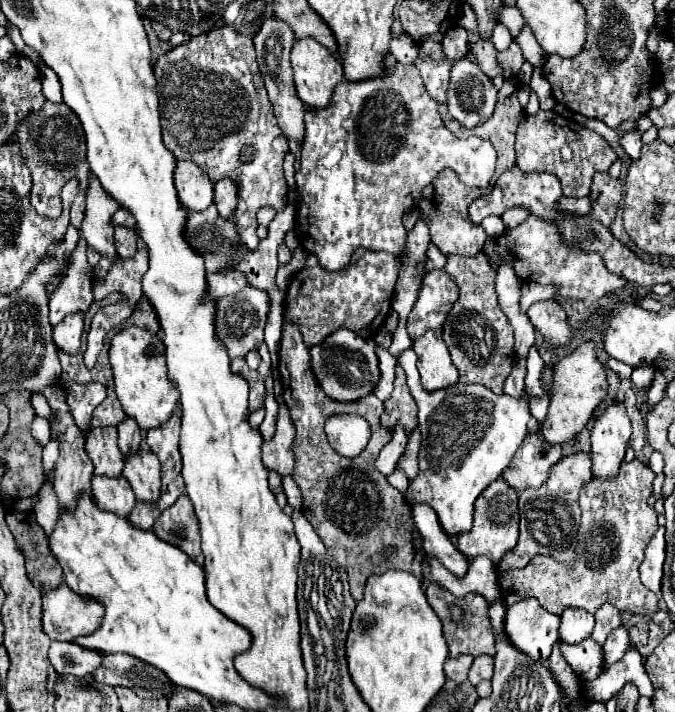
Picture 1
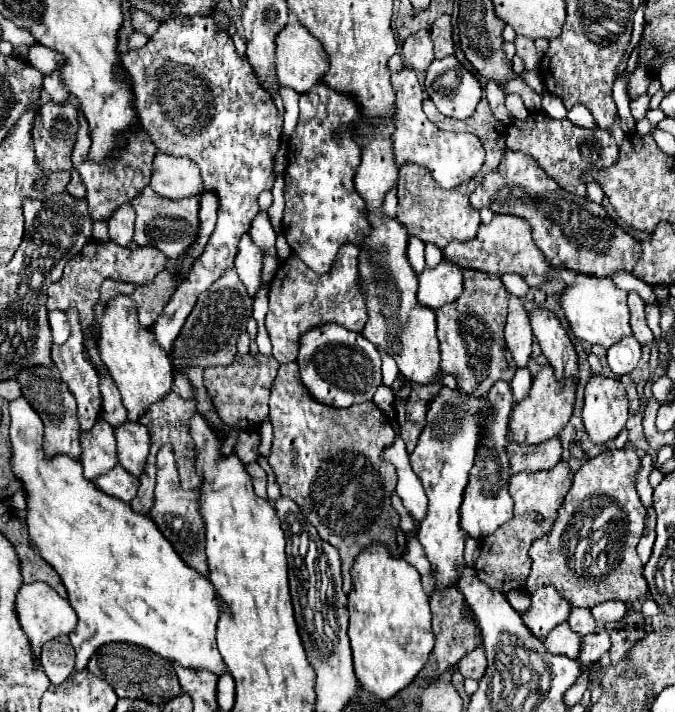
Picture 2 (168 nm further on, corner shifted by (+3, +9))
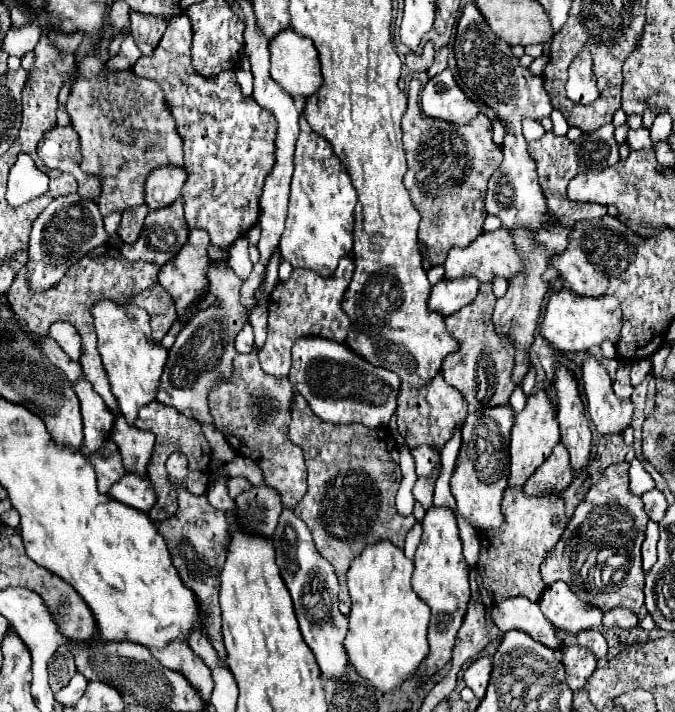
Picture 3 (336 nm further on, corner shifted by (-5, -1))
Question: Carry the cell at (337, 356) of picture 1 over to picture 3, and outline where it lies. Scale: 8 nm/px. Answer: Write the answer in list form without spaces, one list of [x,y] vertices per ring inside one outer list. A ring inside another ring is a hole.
[[[320,336],[296,340],[292,346],[292,370],[288,378],[292,380],[294,390],[308,400],[312,412],[326,422],[358,422],[368,428],[386,428],[396,412],[400,378],[390,370],[368,364],[350,348],[334,340],[324,340]]]

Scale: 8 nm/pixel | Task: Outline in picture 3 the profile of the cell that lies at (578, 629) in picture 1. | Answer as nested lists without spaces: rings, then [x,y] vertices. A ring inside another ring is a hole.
[[[584,630],[584,632],[580,632],[578,634],[578,644],[584,646],[584,648],[588,648],[598,660],[606,658],[608,646],[606,646],[604,636],[598,630]]]

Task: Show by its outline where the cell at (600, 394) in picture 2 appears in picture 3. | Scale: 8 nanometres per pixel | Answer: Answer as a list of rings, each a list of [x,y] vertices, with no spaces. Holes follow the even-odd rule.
[[[586,354],[582,360],[582,386],[588,400],[588,414],[600,434],[618,434],[632,422],[632,402],[618,398],[606,368]]]

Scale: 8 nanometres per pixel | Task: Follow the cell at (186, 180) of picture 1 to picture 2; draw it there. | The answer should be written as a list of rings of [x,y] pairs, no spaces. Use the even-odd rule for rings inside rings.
[[[158,152],[154,158],[152,168],[152,180],[150,186],[160,196],[170,200],[182,200],[188,196],[200,196],[200,168],[190,158],[170,156],[164,152]]]

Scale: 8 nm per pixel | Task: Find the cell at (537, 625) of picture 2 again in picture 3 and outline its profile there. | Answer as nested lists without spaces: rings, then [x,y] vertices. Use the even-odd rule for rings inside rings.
[[[554,582],[552,586],[548,586],[538,604],[544,616],[556,628],[568,630],[572,634],[580,630],[598,628],[604,616],[598,606],[582,602],[564,582]]]

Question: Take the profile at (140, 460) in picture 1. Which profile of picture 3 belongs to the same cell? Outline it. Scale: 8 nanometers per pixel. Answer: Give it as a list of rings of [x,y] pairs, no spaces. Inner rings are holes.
[[[122,416],[114,420],[110,438],[116,442],[126,472],[144,476],[146,464],[152,456],[154,448],[154,434],[146,430],[138,430],[136,426],[130,426]]]

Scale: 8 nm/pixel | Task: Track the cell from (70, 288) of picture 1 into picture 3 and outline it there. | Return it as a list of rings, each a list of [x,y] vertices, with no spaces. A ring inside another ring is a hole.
[[[78,380],[74,384],[74,392],[80,400],[80,410],[82,410],[84,452],[92,454],[110,436],[110,428],[114,424],[114,414],[108,410],[104,400],[94,392],[90,382]]]

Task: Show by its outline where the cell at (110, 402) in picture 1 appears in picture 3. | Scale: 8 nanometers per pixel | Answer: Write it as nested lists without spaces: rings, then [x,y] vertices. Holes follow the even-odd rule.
[[[150,286],[148,290],[144,290],[142,294],[138,294],[134,298],[134,304],[150,308],[150,326],[152,326],[152,338],[156,342],[162,340],[162,336],[170,330],[174,318],[176,318],[176,310],[174,310],[174,300],[172,296],[160,286]]]

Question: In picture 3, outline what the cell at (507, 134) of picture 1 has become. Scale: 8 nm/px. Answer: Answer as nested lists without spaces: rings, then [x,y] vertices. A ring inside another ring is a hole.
[[[412,92],[408,94],[402,132],[408,162],[404,186],[422,216],[418,240],[428,246],[426,256],[430,264],[442,264],[452,246],[468,246],[482,234],[486,182],[500,166],[502,150],[492,142],[492,122],[484,114],[478,114],[476,120],[464,126],[428,118],[420,112]]]

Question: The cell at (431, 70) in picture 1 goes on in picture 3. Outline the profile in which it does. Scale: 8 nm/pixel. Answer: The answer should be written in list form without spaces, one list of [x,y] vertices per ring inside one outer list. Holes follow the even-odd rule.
[[[426,42],[422,52],[420,54],[414,54],[410,52],[406,58],[404,58],[404,64],[406,64],[406,70],[408,72],[424,72],[434,60],[434,48],[432,48],[432,42]]]

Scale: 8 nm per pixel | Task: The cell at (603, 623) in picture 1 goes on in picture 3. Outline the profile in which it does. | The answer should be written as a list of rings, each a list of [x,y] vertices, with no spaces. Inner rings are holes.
[[[612,608],[604,616],[604,626],[608,626],[608,628],[614,628],[614,626],[618,626],[618,628],[636,628],[638,618],[628,608]]]

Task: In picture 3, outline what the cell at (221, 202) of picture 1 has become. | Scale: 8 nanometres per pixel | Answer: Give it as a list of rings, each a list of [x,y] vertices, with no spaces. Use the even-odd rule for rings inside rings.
[[[190,230],[188,234],[188,242],[180,248],[180,254],[176,254],[176,258],[172,258],[172,262],[166,262],[160,268],[160,278],[158,284],[164,286],[164,290],[170,292],[170,296],[176,302],[176,314],[180,322],[190,320],[192,316],[192,308],[198,304],[198,300],[204,296],[206,288],[208,288],[208,256],[206,256],[206,248],[210,244],[208,234],[204,234],[204,230]]]

